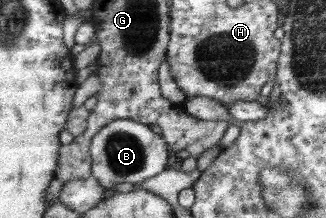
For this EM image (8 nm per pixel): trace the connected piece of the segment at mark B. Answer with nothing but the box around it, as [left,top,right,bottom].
[91,119,169,190]

